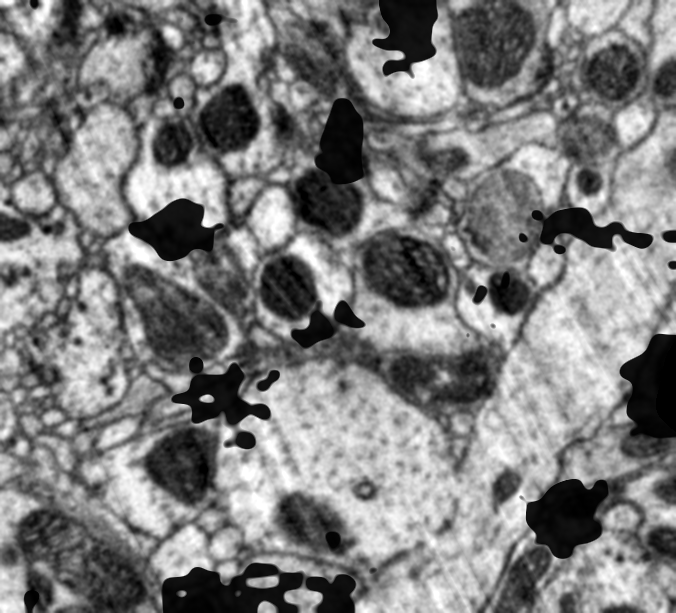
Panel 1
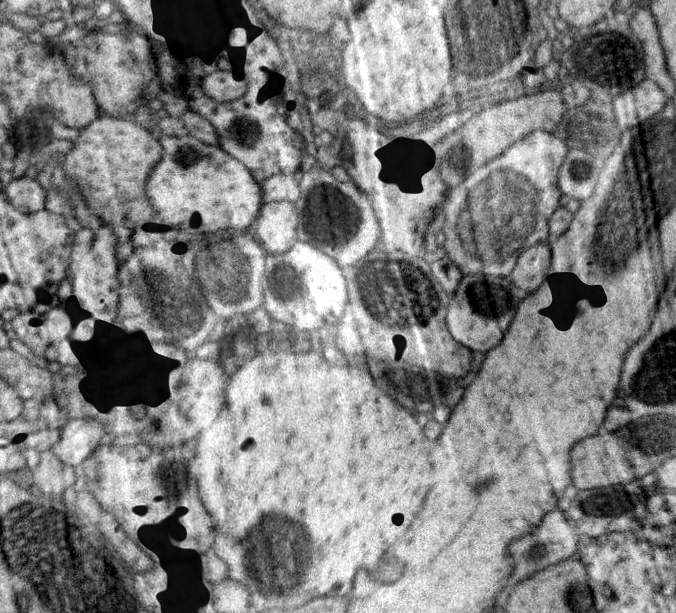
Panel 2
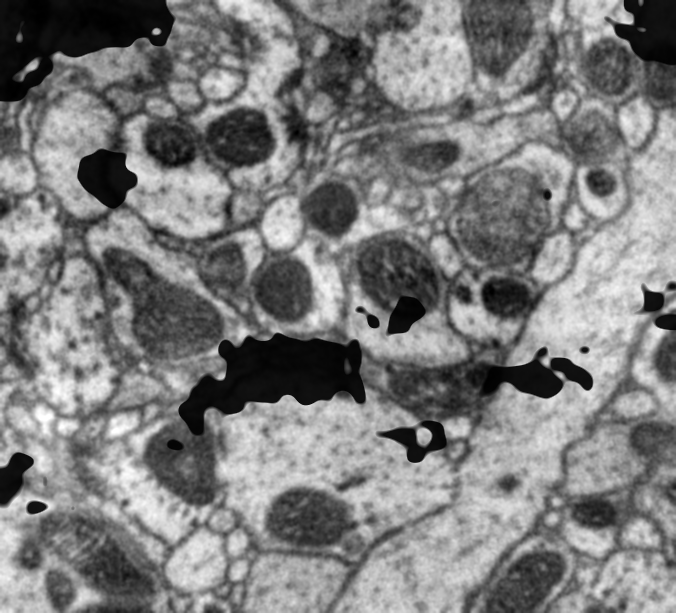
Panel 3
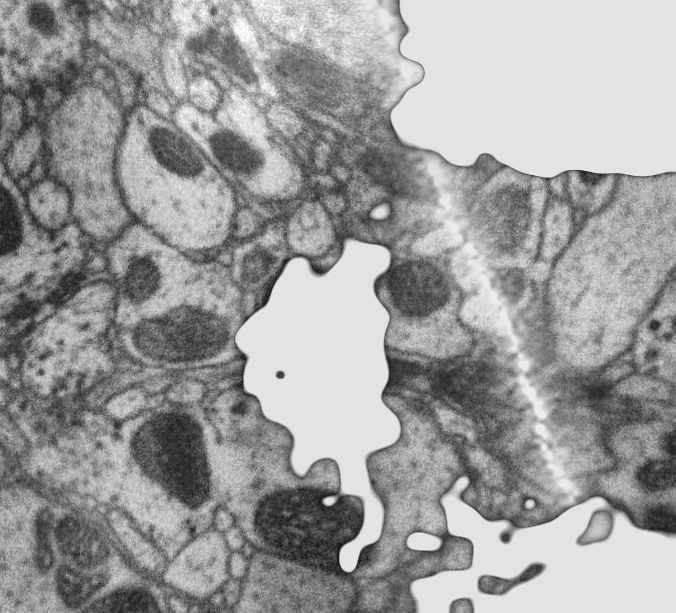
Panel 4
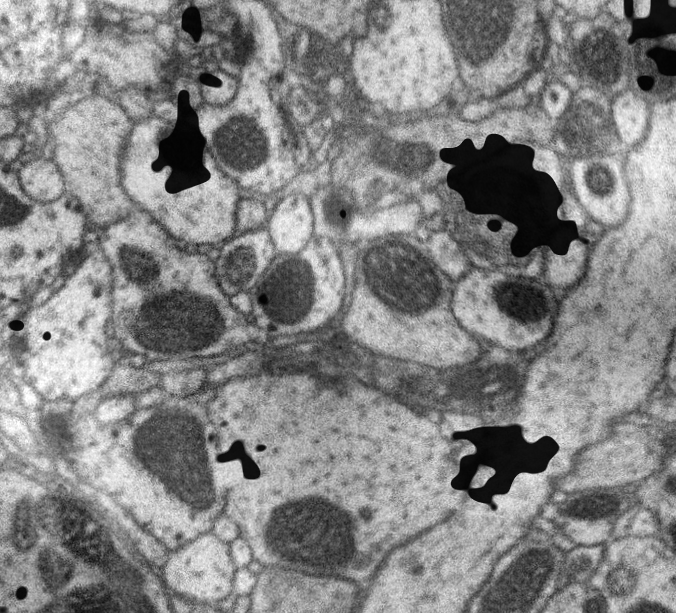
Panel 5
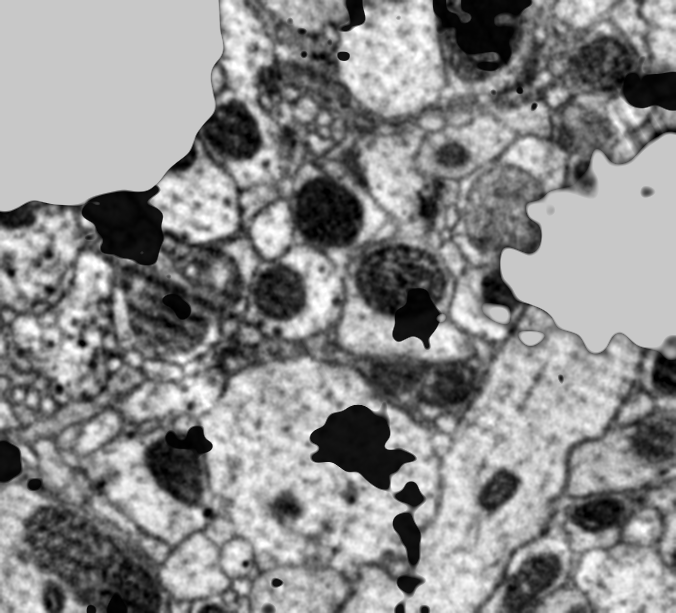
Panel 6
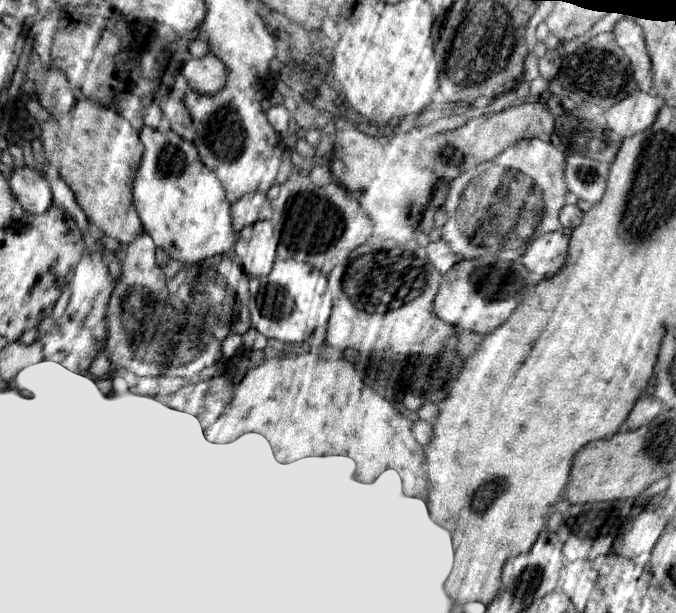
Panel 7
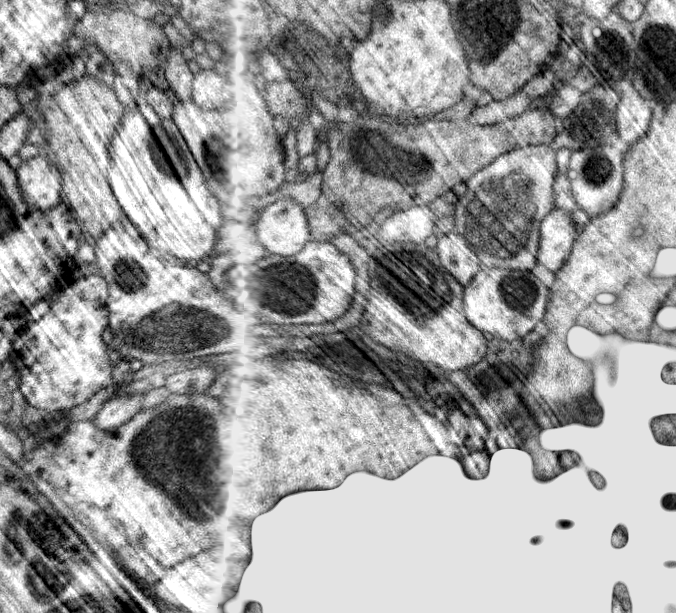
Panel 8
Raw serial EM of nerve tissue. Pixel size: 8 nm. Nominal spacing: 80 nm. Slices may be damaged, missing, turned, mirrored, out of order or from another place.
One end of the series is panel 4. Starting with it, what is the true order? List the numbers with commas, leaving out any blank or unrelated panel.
4, 8, 5, 3, 1, 6, 7, 2

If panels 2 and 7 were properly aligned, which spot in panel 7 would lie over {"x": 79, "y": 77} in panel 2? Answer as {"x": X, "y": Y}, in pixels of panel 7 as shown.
{"x": 51, "y": 60}

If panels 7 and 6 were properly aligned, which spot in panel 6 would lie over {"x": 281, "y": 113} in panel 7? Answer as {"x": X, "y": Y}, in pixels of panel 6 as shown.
{"x": 282, "y": 110}

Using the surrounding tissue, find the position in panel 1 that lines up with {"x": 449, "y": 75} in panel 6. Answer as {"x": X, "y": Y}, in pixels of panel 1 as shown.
{"x": 459, "y": 83}

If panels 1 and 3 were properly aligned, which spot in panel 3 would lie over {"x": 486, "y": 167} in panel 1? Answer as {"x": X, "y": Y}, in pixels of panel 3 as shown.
{"x": 483, "y": 162}

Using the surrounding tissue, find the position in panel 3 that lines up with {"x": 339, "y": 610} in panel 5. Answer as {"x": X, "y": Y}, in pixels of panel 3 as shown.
{"x": 335, "y": 592}

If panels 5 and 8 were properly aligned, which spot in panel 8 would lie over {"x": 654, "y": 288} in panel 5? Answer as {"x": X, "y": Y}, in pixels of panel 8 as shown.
{"x": 632, "y": 269}

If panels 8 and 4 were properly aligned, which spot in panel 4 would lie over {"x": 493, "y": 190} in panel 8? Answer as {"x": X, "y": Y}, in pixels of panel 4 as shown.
{"x": 497, "y": 196}

